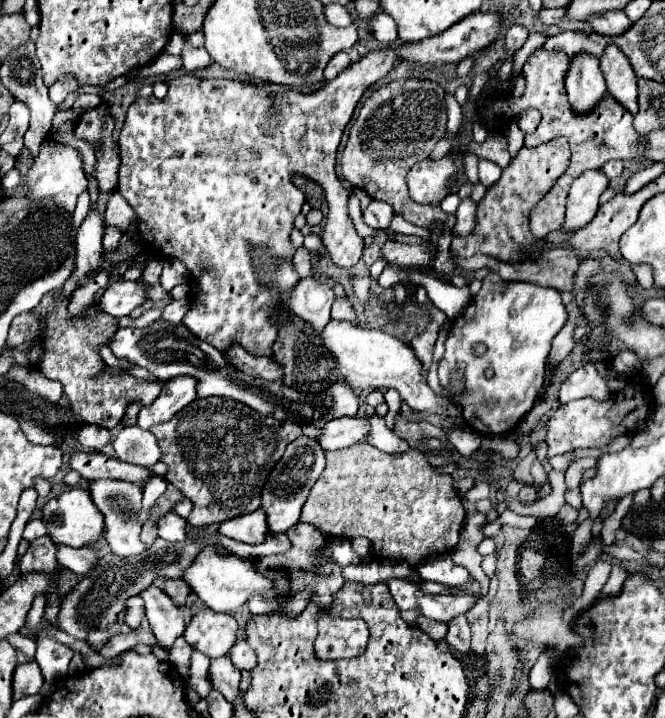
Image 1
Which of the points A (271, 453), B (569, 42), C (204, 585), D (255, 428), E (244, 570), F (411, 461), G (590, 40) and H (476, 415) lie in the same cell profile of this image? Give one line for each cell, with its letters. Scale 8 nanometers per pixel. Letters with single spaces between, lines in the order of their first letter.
A D
B G
C E
F
H

